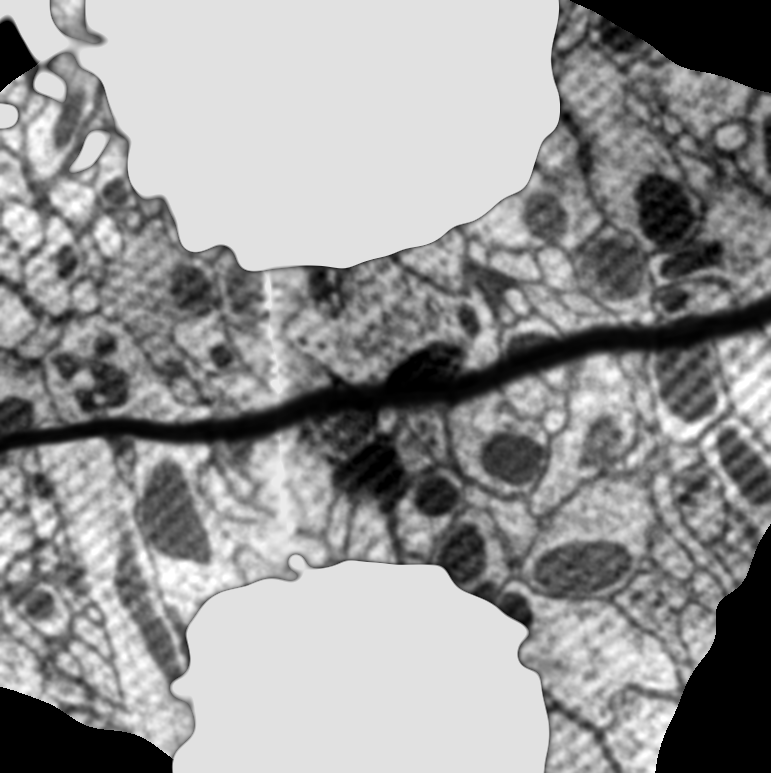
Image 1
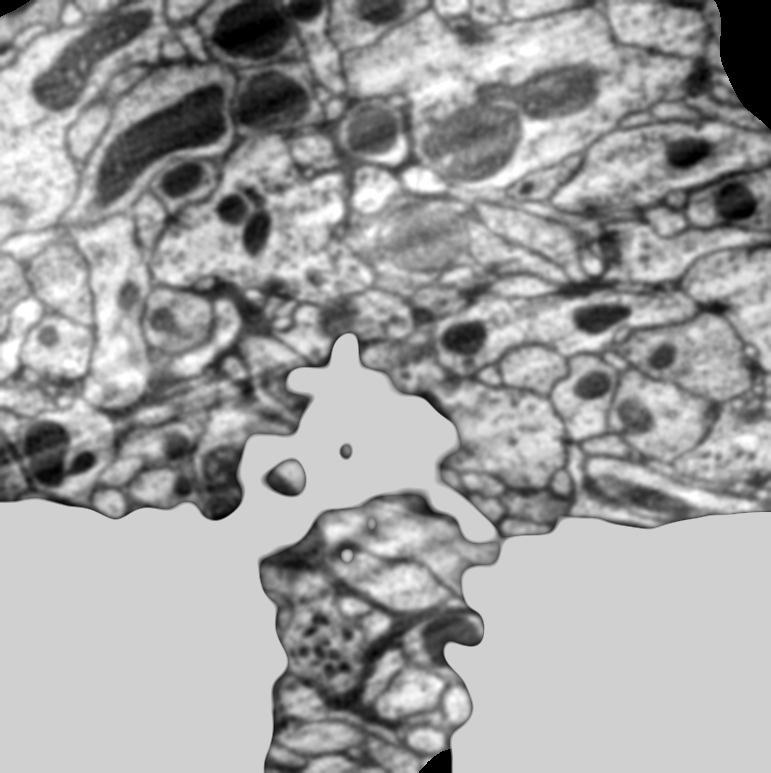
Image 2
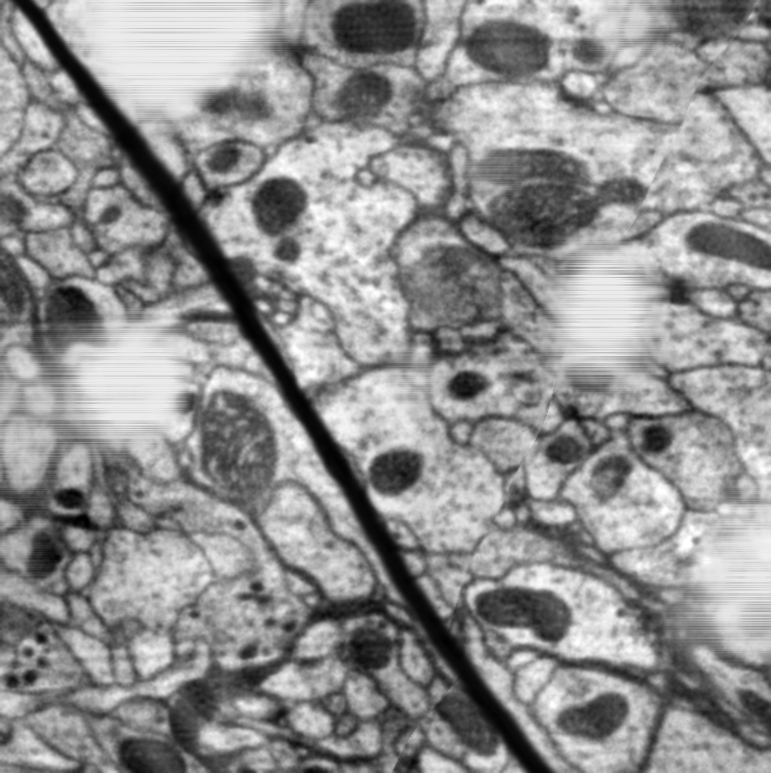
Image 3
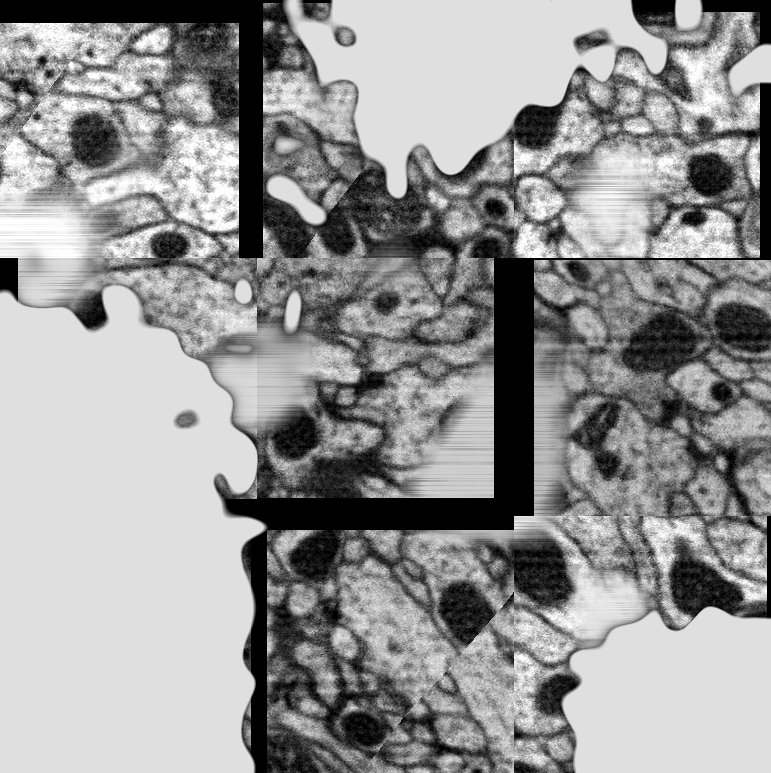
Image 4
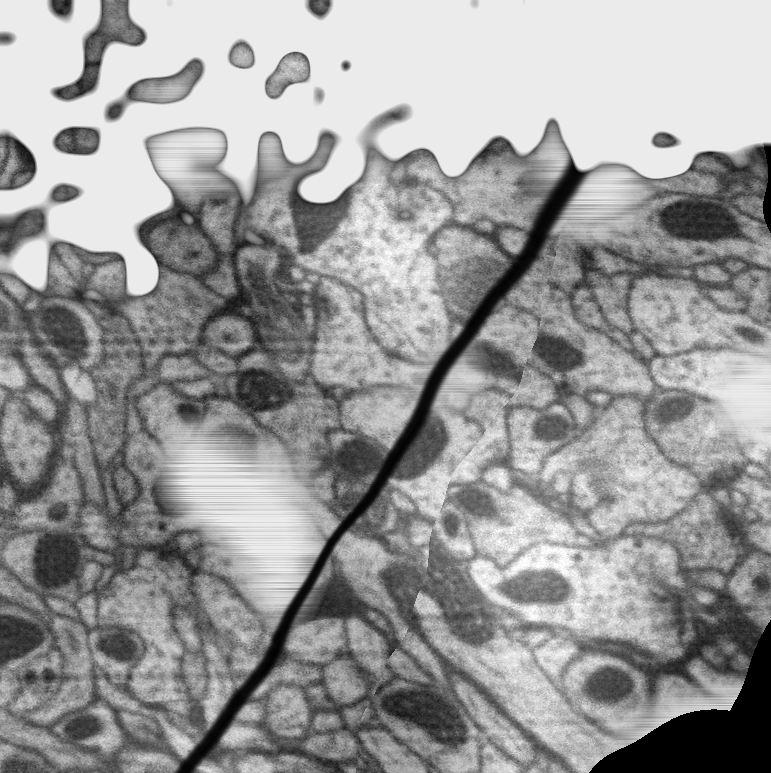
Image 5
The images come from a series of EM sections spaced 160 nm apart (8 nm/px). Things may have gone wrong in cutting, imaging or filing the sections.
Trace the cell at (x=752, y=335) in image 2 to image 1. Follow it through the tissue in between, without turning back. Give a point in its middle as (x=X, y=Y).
(x=752, y=478)

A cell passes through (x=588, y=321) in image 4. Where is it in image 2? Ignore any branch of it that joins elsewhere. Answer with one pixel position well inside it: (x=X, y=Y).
(x=112, y=504)

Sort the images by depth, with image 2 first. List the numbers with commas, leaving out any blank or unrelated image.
2, 3, 5, 4, 1

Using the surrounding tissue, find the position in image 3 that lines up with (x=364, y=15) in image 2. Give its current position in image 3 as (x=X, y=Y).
(x=483, y=53)

